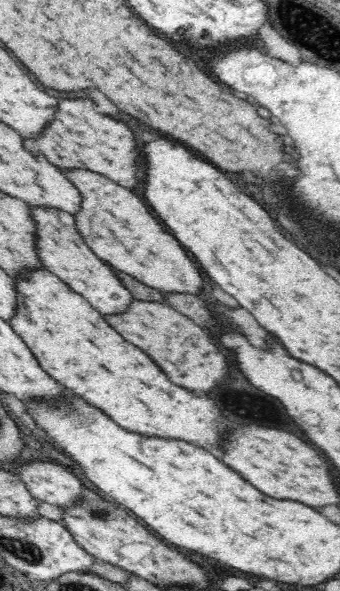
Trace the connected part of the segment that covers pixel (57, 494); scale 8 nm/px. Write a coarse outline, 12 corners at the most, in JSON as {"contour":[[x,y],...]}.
{"contour":[[56,463],[16,465],[38,500],[59,508],[90,491]]}

